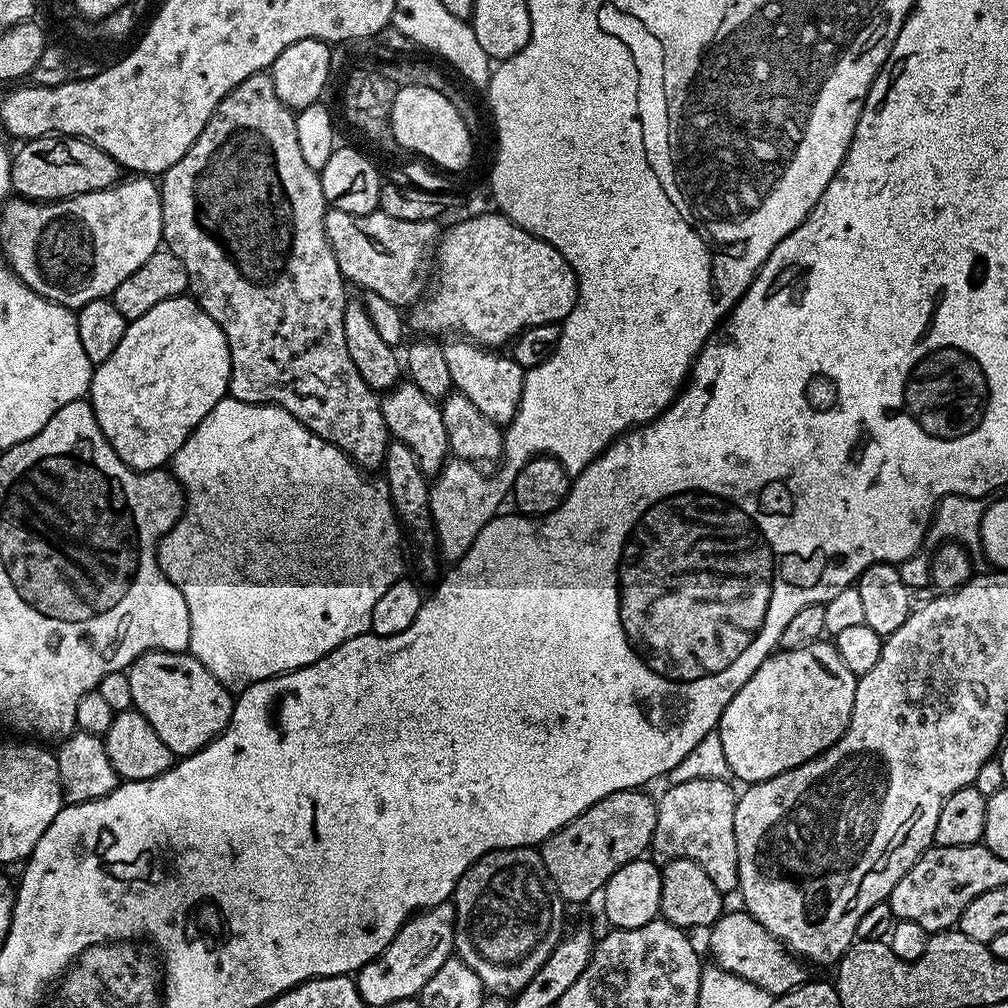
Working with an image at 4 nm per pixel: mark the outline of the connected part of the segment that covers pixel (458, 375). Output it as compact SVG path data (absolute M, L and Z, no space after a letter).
M467 338L449 340L452 341L444 344L444 353L446 366L450 366L453 389L490 418L490 422L507 426L520 405L526 369L503 351L485 348Z

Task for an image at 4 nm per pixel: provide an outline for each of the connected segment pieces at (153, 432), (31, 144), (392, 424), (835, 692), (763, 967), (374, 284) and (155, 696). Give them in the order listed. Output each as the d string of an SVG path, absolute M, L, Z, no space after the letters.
M187 295L175 296L166 302L158 302L154 310L146 310L142 318L129 323L114 354L93 367L88 396L94 418L118 458L138 472L150 472L163 469L202 418L214 410L219 400L228 396L231 369L230 346L218 322L214 322L214 318L204 313Z
M49 134L36 140L25 140L19 147L12 156L12 192L25 200L65 200L78 194L110 188L122 176L120 163L110 158L110 154L76 136Z
M404 378L380 396L380 409L382 418L386 418L389 437L414 450L414 458L418 458L418 466L425 474L439 473L450 456L441 405L422 394L412 380Z
M821 638L801 648L777 651L754 670L754 674L734 694L734 698L720 715L718 731L722 740L723 753L736 780L744 780L745 785L757 784L774 778L791 768L797 768L810 758L822 754L848 728L850 714L854 710L854 694L858 677L838 654L835 643Z
M725 911L711 925L708 934L708 948L716 959L713 960L715 967L766 990L774 998L786 994L791 988L799 988L809 979L810 973L804 969L805 961L797 958L780 941L774 939L749 912Z
M329 207L324 214L324 233L334 250L334 258L345 281L349 285L357 284L364 288L365 293L382 294L386 302L394 302L394 306L402 310L415 305L429 287L428 271L433 271L434 257L442 235L442 228L438 225L436 220L403 220L379 210L359 216Z
M187 651L182 652L143 652L141 656L135 660L130 667L126 669L130 678L130 698L132 699L132 708L142 714L142 718L146 718L146 722L150 722L150 726L154 726L154 734L158 734L158 738L162 738L162 742L166 742L166 746L170 746L173 757L183 758L194 754L198 750L202 750L216 736L222 735L225 726L230 722L232 717L232 705L234 696L225 685L220 683L218 678L214 678L214 674L210 674L210 670L206 670L206 666L202 666L202 662L198 662L195 656Z

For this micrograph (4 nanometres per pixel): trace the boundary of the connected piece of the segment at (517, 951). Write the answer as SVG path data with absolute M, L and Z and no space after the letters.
M535 847L499 848L496 852L488 852L481 860L475 860L466 870L466 874L462 874L462 878L456 884L454 907L456 909L455 955L461 958L467 966L470 966L475 974L478 974L478 978L481 979L485 989L493 996L512 998L515 997L516 993L521 992L530 982L530 978L534 978L534 974L538 974L538 970L544 965L546 958L550 958L552 951L560 945L561 939L566 932L566 927L564 928L564 908L566 909L566 902L560 897L560 892L556 889L556 885L548 877L548 872L544 869L540 853Z

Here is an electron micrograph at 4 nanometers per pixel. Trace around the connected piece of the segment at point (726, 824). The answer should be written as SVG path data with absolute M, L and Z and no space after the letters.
M700 779L671 786L659 797L652 835L651 851L657 852L661 861L680 857L698 862L722 894L735 893L740 887L738 842L734 842L734 810L738 792L731 786L727 780L716 779Z

